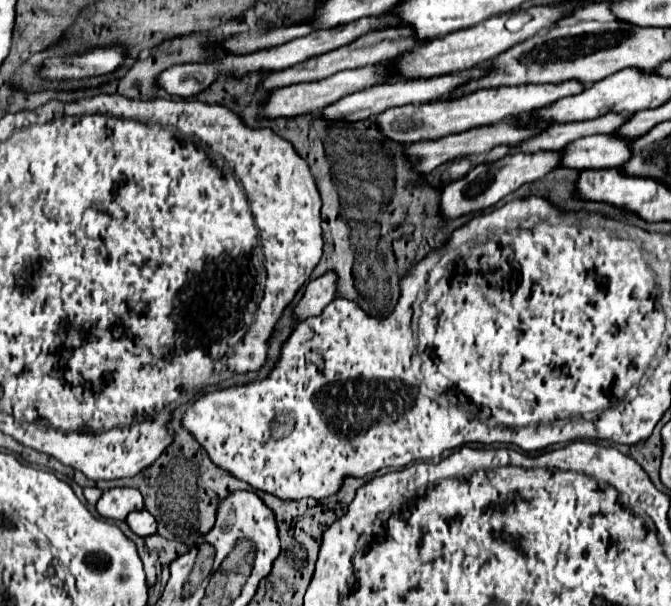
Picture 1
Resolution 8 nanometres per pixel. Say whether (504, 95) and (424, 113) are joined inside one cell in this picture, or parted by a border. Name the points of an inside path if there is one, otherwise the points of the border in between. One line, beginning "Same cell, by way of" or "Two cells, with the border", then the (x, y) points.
Same cell, by way of (465, 111)

